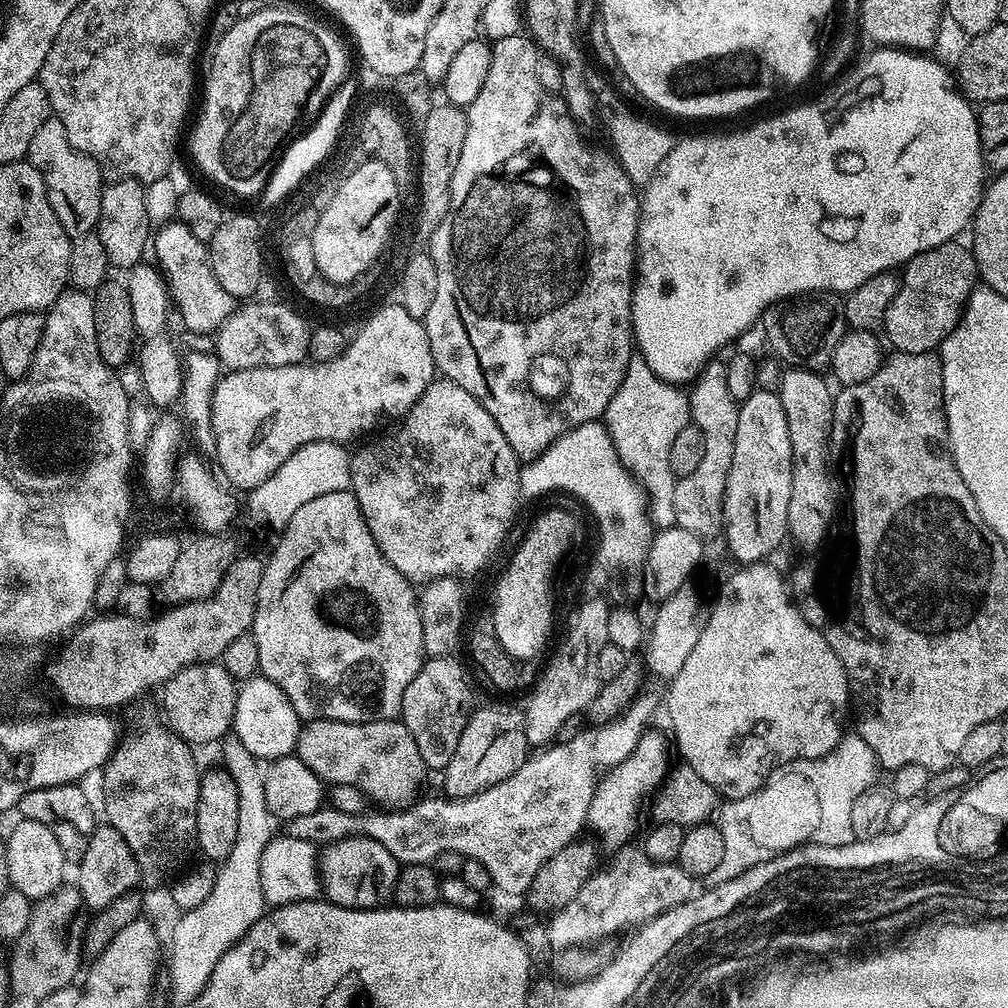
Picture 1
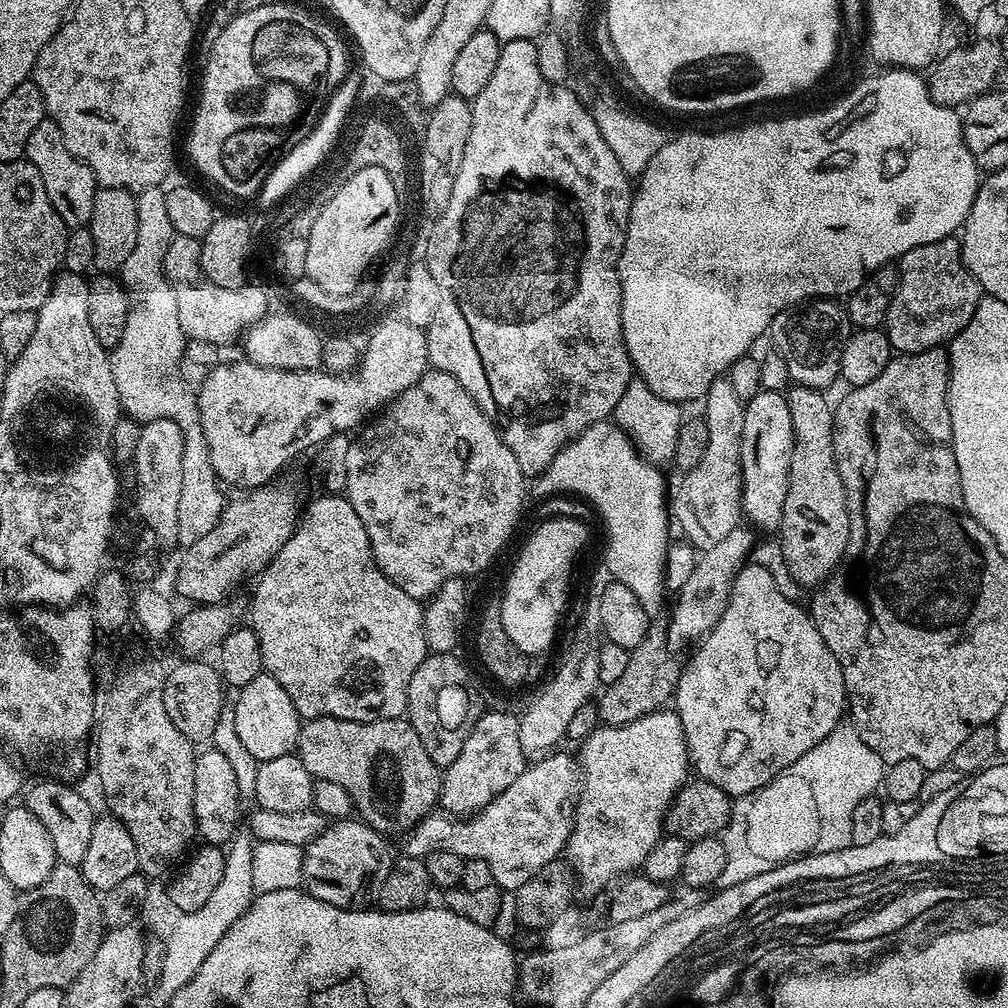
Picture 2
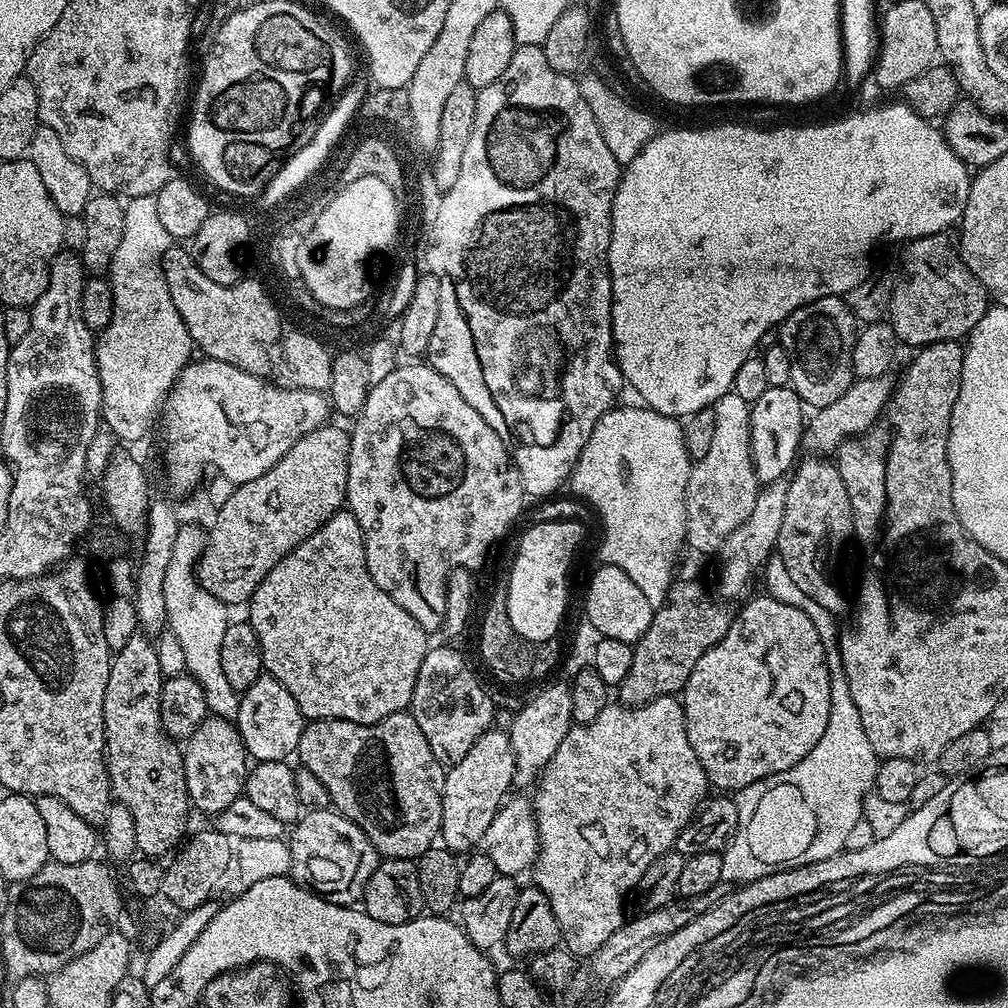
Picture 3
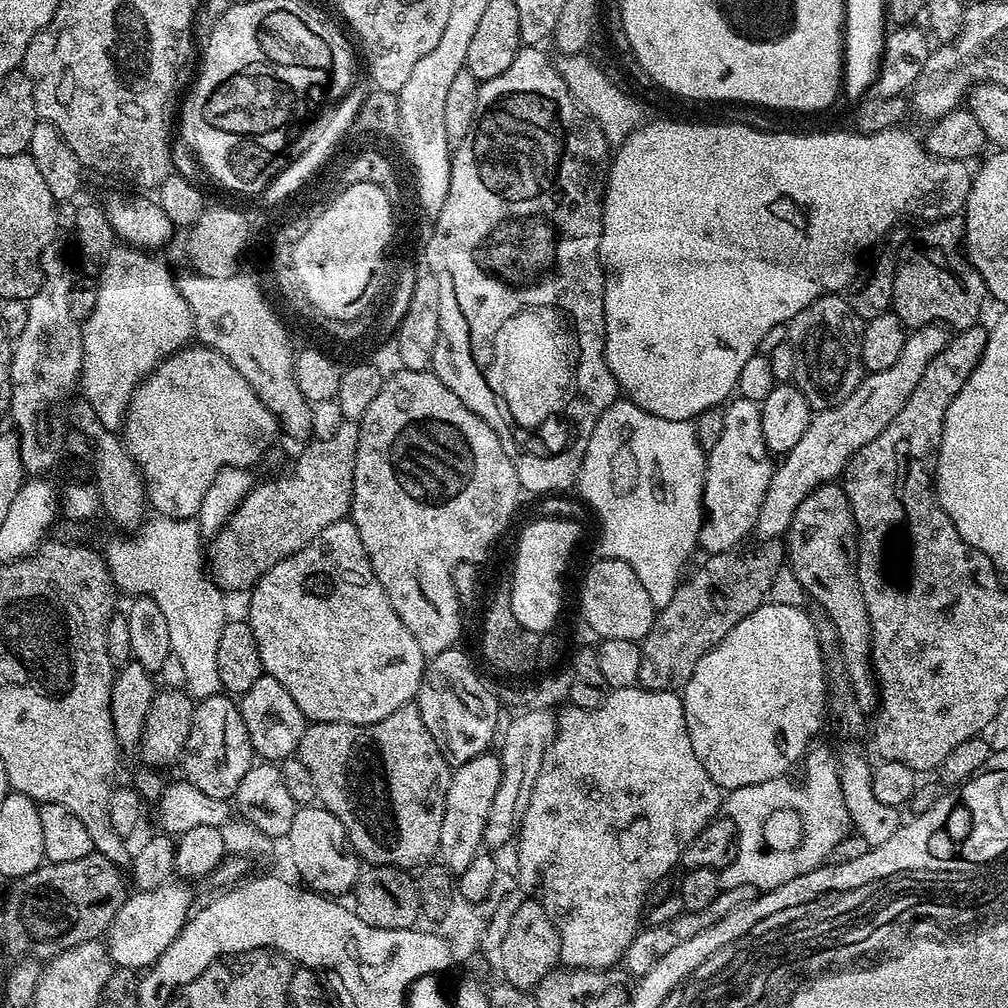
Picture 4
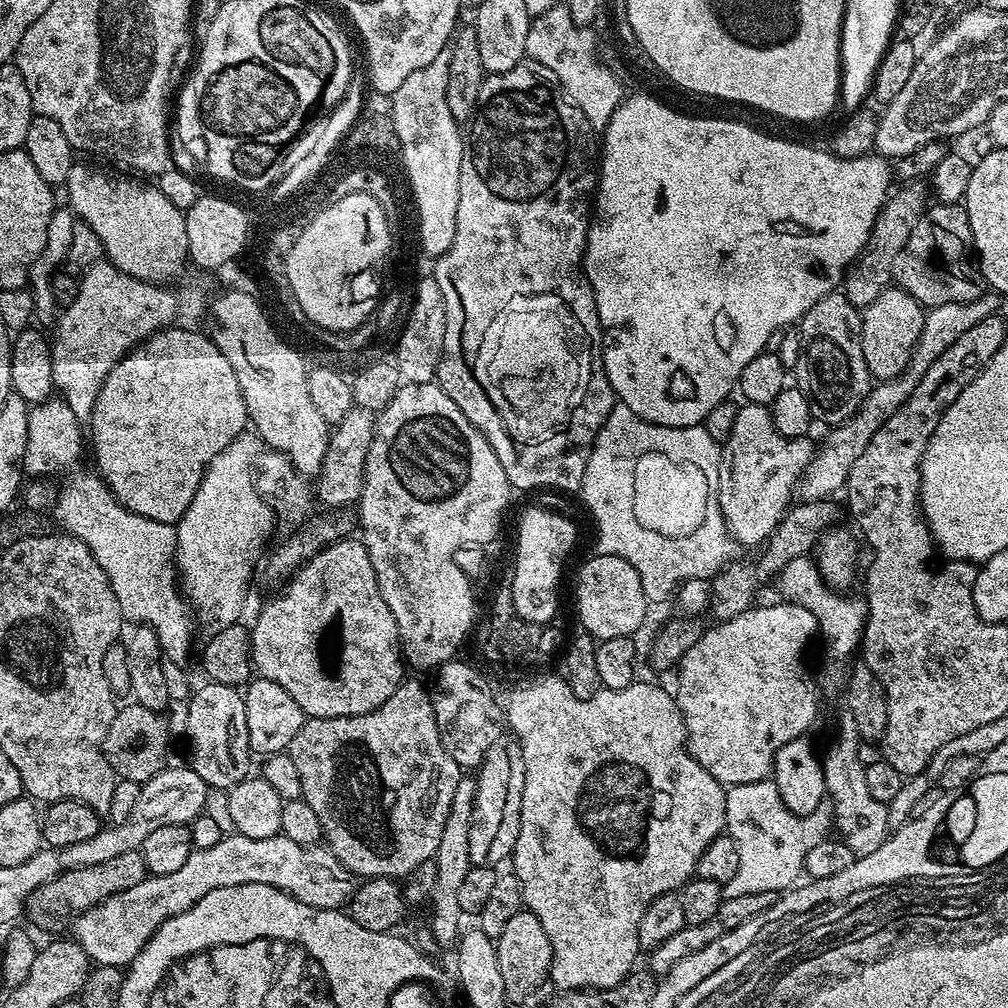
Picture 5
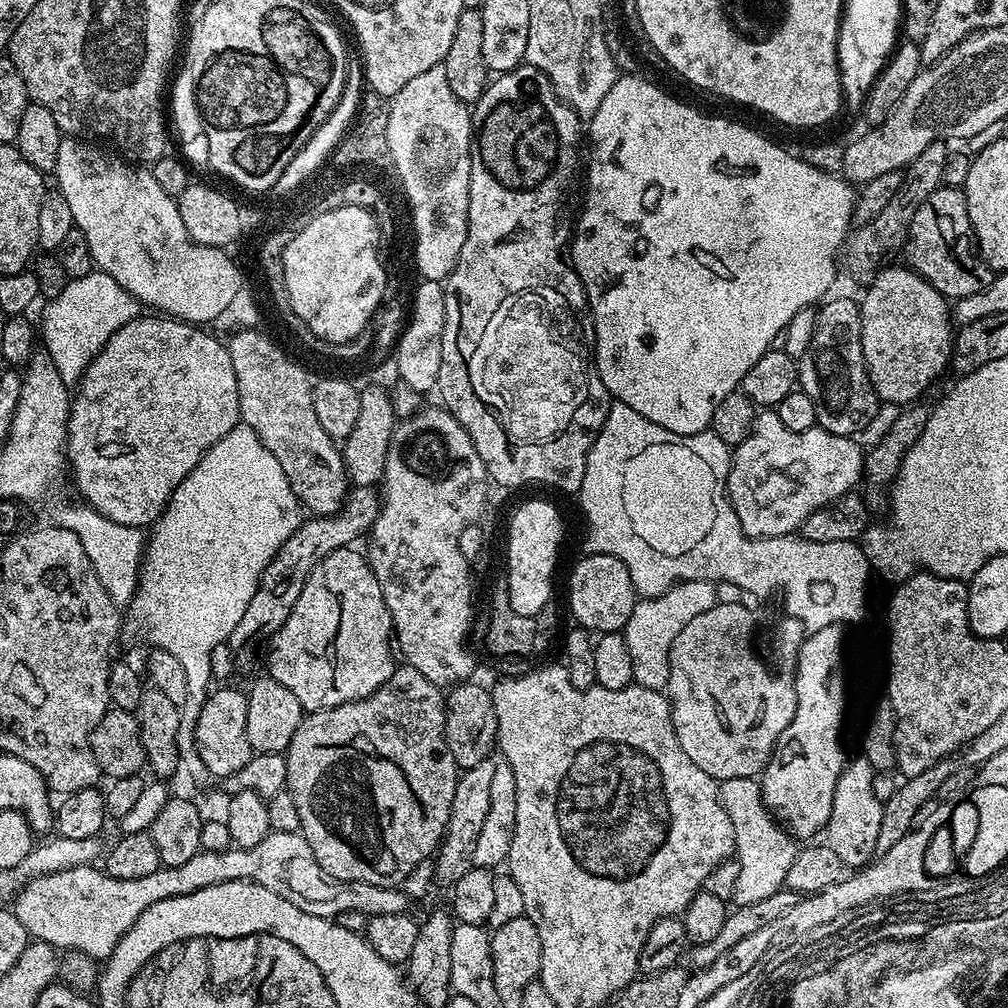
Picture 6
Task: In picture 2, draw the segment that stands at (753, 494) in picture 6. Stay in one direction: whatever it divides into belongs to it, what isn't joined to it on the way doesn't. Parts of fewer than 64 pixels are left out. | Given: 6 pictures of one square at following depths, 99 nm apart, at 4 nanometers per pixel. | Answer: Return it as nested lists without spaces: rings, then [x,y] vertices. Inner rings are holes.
[[[718,378],[710,386],[710,390],[702,397],[704,412],[702,419],[706,422],[706,430],[710,435],[706,442],[706,454],[694,470],[683,473],[684,481],[680,484],[676,496],[671,497],[670,512],[674,524],[684,531],[683,539],[701,553],[718,546],[730,530],[741,523],[742,509],[742,462],[740,447],[742,446],[742,422],[744,421],[745,401],[734,394],[730,382],[726,378]]]

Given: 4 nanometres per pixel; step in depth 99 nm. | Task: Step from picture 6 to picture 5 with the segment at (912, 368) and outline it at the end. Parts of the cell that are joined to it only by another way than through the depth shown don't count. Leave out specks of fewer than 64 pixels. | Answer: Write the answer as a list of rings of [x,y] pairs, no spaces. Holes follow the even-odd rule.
[[[899,286],[885,288],[870,306],[863,309],[860,321],[860,341],[862,354],[866,358],[866,366],[873,381],[893,380],[904,371],[912,353],[912,347],[918,342],[918,334],[922,334],[925,309],[910,293]]]

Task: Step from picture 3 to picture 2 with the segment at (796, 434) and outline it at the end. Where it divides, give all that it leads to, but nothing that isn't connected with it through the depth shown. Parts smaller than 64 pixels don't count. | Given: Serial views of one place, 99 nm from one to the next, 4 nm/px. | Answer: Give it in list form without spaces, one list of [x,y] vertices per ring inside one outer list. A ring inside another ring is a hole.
[[[761,391],[744,406],[742,422],[742,516],[749,525],[779,529],[782,506],[786,502],[790,454],[794,446],[794,426],[790,422],[790,406],[784,392]]]

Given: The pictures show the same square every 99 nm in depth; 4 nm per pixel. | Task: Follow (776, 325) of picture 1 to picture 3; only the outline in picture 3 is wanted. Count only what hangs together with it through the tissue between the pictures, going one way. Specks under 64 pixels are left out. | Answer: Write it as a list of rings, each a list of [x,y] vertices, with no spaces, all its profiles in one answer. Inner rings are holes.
[[[823,296],[809,304],[803,304],[798,310],[794,310],[779,325],[778,343],[790,354],[790,387],[799,395],[809,409],[825,408],[830,402],[838,402],[842,394],[850,387],[854,379],[852,371],[852,351],[856,345],[858,335],[858,321],[848,308],[847,299],[839,296]]]

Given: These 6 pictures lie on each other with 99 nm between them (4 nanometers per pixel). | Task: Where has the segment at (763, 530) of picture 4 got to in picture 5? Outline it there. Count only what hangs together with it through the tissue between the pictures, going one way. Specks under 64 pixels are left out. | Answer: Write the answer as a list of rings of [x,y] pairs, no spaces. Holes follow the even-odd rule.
[[[985,294],[965,304],[946,302],[946,306],[934,306],[925,311],[922,334],[918,334],[918,342],[912,347],[912,353],[904,371],[893,380],[873,383],[868,389],[868,397],[861,402],[856,415],[845,420],[843,424],[835,425],[829,431],[832,433],[824,440],[824,448],[815,449],[811,463],[808,464],[804,475],[800,477],[798,496],[801,501],[827,500],[835,497],[837,495],[835,492],[839,488],[841,491],[847,485],[848,475],[854,462],[858,462],[862,450],[870,446],[874,434],[882,430],[886,418],[890,418],[894,410],[901,408],[910,399],[918,382],[926,374],[926,370],[930,370],[930,366],[934,366],[934,362],[938,362],[938,358],[942,358],[942,354],[946,354],[946,350],[950,350],[950,346],[954,346],[954,342],[958,342],[958,338],[962,338],[966,330],[970,330],[970,326],[978,326],[982,318],[993,315],[997,311],[995,299],[997,300],[995,295]]]

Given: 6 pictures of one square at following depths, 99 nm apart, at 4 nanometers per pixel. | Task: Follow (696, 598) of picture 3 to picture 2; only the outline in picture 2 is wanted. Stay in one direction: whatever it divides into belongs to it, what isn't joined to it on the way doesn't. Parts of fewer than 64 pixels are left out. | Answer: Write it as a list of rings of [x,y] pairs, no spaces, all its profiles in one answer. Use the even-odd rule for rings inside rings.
[[[660,622],[649,623],[646,638],[638,642],[638,646],[630,651],[630,662],[618,678],[618,682],[607,685],[599,693],[598,711],[600,724],[604,726],[615,726],[617,724],[629,724],[646,714],[663,709],[664,704],[673,699],[676,687],[680,681],[682,671],[681,661],[676,661],[668,651],[668,629]]]

